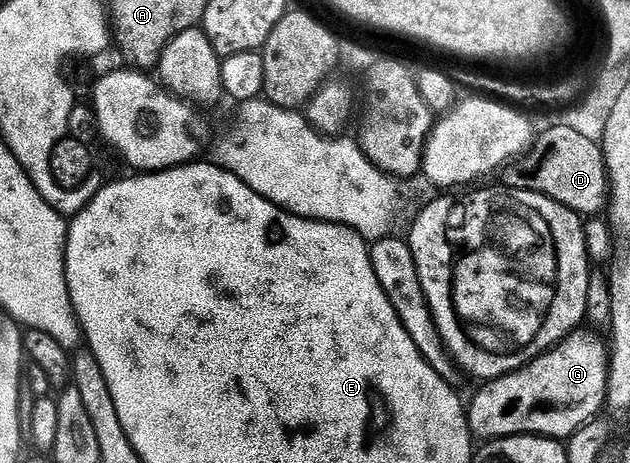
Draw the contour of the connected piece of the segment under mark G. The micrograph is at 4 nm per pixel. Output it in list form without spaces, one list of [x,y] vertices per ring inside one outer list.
[[[569,335],[546,355],[519,371],[484,384],[473,400],[468,400],[469,429],[474,440],[508,439],[510,435],[540,435],[568,440],[586,423],[596,420],[605,407],[609,352],[593,335]]]

